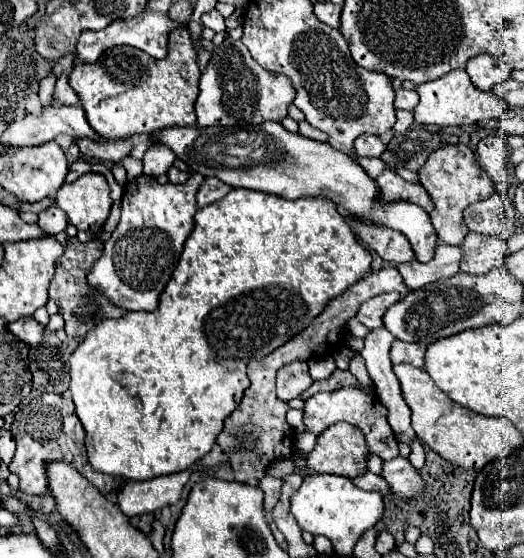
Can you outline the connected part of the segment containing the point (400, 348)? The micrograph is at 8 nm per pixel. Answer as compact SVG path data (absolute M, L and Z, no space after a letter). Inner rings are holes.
M395 340L391 346L391 362L393 364L409 362L417 368L423 368L423 354L425 354L425 346L421 346L421 344L409 344L409 342Z

